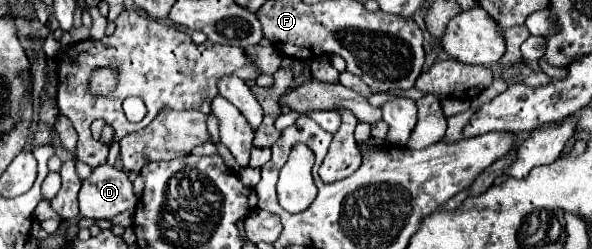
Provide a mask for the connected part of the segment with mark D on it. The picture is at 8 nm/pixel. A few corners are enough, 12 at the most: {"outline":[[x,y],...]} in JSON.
{"outline":[[96,167],[78,193],[80,217],[112,219],[136,201],[128,175]]}

